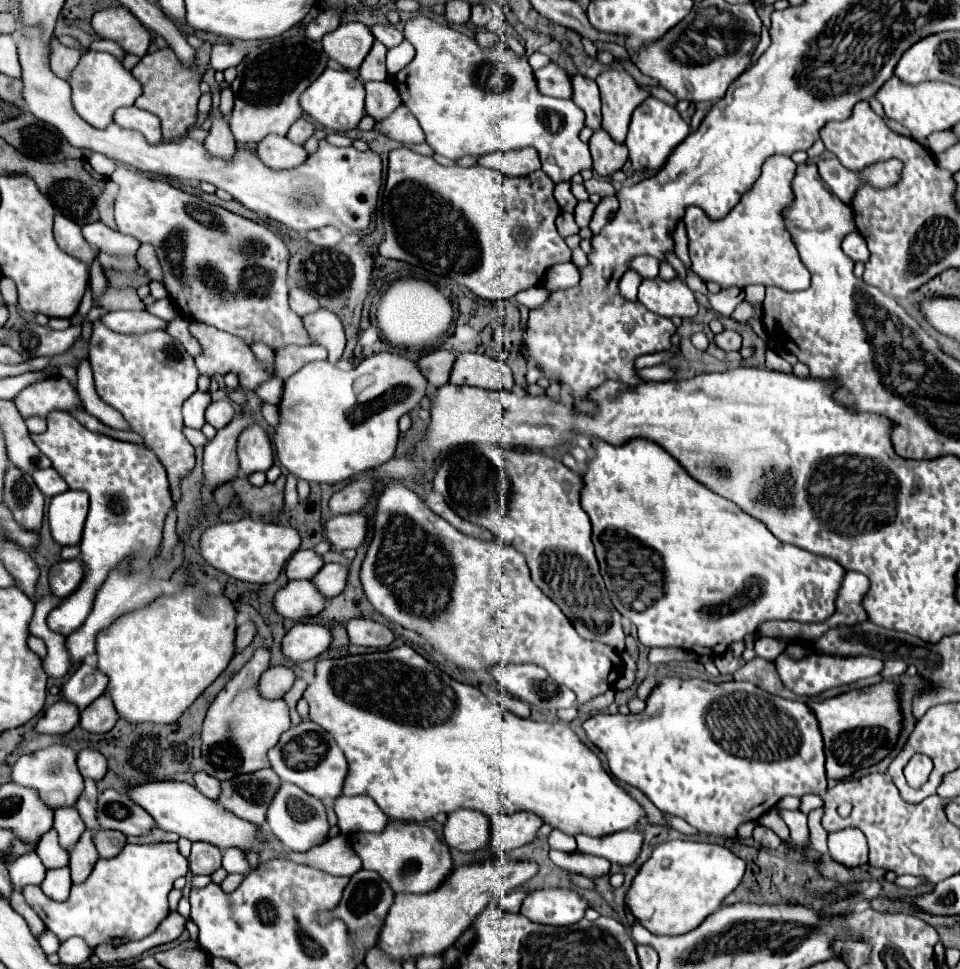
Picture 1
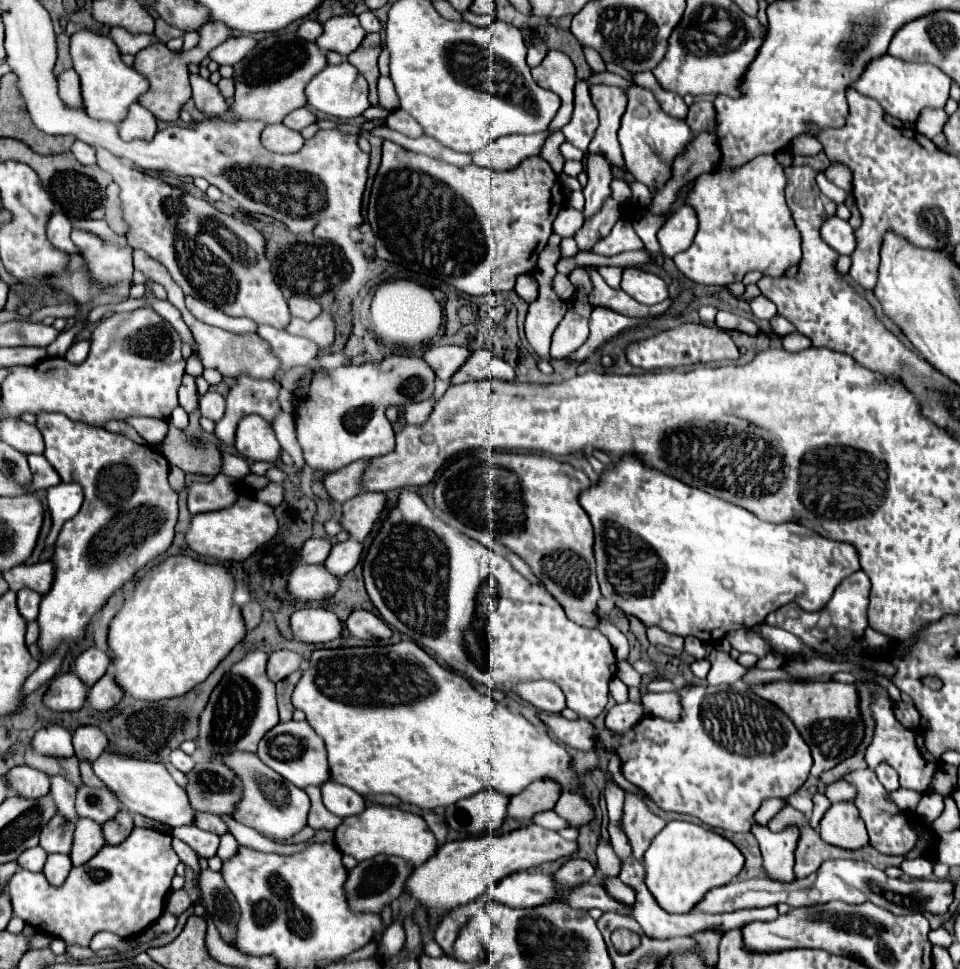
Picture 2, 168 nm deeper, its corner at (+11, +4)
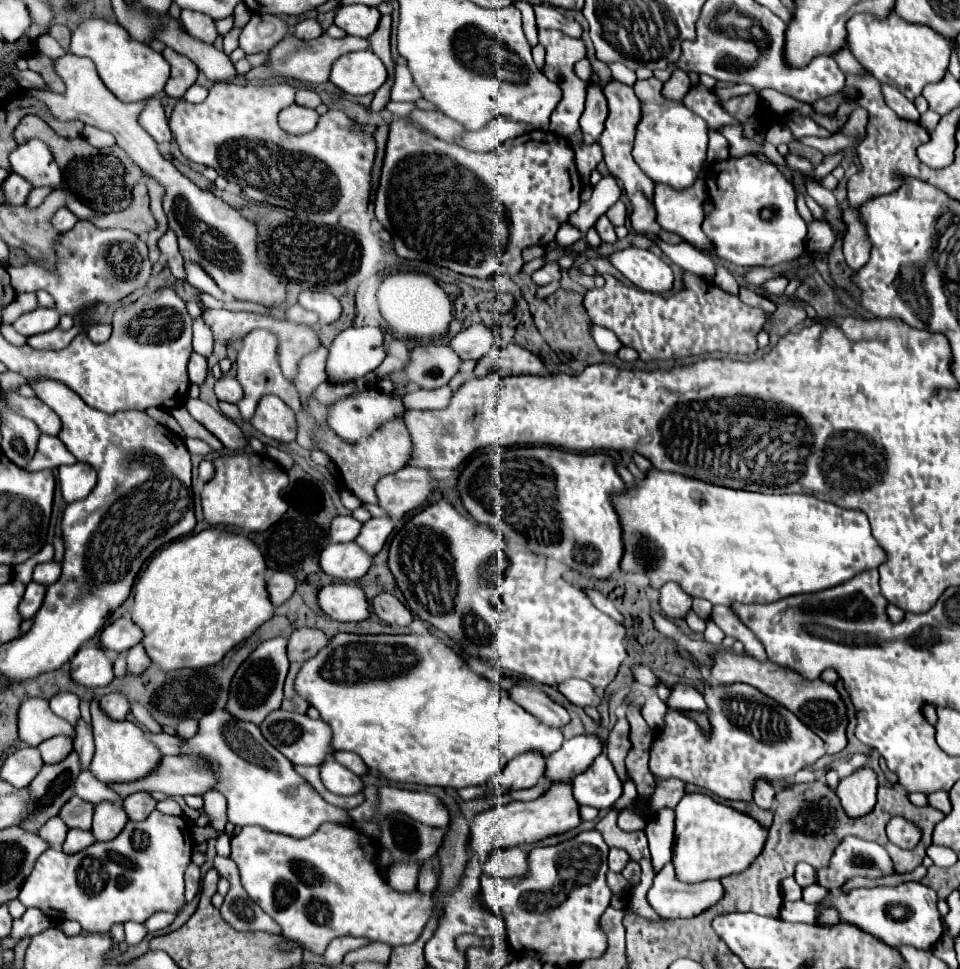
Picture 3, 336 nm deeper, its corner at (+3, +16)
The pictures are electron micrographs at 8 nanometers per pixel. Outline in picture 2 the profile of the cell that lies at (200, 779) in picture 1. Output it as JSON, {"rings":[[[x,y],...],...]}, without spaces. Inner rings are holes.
{"rings":[[[182,750],[172,752],[172,754],[170,754],[170,762],[172,762],[180,772],[184,772],[184,774],[186,774],[186,772],[190,772],[190,770],[194,768],[194,764],[196,764],[196,762],[194,762],[194,758],[192,758],[192,756],[188,756],[188,754],[184,754]]]}

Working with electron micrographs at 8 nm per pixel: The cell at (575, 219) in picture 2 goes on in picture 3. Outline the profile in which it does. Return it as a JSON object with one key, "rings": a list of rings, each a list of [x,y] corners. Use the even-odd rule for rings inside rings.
{"rings":[[[562,224],[562,228],[560,228],[558,234],[556,234],[556,242],[558,242],[560,246],[572,246],[572,244],[576,244],[578,240],[580,240],[580,236],[578,236],[576,228],[568,228],[568,224]]]}

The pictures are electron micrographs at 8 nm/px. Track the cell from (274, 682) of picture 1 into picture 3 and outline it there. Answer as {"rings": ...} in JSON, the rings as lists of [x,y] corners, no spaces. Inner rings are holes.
{"rings":[[[298,628],[288,640],[288,658],[290,662],[304,662],[316,656],[328,642],[330,638],[318,628]]]}

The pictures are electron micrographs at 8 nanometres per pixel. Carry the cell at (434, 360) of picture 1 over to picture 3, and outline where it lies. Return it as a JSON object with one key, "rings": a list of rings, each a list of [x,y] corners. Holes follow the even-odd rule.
{"rings":[[[472,324],[470,328],[458,332],[450,346],[462,360],[480,360],[498,344],[498,334],[486,324]]]}

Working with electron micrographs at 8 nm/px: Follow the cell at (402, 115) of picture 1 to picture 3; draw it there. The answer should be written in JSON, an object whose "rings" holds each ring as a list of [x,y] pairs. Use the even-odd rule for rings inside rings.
{"rings":[[[414,110],[410,114],[410,118],[412,118],[412,122],[420,124],[424,130],[428,130],[430,134],[434,134],[434,136],[446,140],[446,142],[454,142],[454,140],[462,138],[462,134],[466,132],[466,128],[462,124],[458,124],[456,120],[450,120],[442,112]]]}

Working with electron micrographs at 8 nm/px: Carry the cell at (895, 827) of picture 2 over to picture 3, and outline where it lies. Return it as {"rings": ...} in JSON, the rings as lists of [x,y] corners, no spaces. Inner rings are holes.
{"rings":[[[894,816],[888,822],[886,834],[888,834],[890,842],[894,842],[900,848],[914,848],[920,840],[920,830],[916,826],[912,826],[912,822],[902,820],[902,816]]]}

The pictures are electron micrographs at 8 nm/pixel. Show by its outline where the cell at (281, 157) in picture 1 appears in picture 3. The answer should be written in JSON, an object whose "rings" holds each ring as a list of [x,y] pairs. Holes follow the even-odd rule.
{"rings":[[[292,104],[280,112],[278,122],[288,134],[304,134],[316,126],[318,112],[312,108]]]}

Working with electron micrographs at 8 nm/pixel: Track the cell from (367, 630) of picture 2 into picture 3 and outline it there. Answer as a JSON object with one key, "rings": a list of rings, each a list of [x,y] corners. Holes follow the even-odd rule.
{"rings":[[[378,594],[372,600],[374,612],[388,624],[398,624],[398,626],[408,626],[414,620],[414,614],[392,594]]]}

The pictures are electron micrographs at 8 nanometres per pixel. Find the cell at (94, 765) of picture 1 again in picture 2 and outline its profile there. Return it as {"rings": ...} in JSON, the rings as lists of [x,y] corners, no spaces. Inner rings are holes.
{"rings":[[[82,726],[74,732],[72,736],[72,744],[74,744],[74,754],[80,762],[94,762],[106,748],[108,740],[106,736],[92,726]]]}

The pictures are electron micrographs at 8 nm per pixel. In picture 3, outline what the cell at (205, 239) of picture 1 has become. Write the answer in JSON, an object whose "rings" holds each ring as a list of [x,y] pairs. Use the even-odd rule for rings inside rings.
{"rings":[[[66,54],[54,60],[58,75],[66,84],[64,94],[47,94],[38,89],[24,91],[24,95],[34,97],[46,104],[56,120],[80,120],[84,124],[108,130],[114,134],[116,144],[140,164],[144,174],[154,176],[166,188],[164,196],[164,212],[168,216],[168,226],[176,230],[180,252],[186,260],[196,260],[214,280],[216,284],[232,294],[236,300],[248,300],[264,306],[278,306],[286,300],[284,284],[280,278],[260,264],[256,256],[256,226],[246,220],[238,210],[216,198],[212,192],[198,188],[186,176],[182,176],[172,162],[162,158],[158,152],[158,144],[152,136],[138,124],[138,116],[144,110],[148,100],[140,100],[134,104],[126,104],[118,100],[100,80],[92,60]]]}

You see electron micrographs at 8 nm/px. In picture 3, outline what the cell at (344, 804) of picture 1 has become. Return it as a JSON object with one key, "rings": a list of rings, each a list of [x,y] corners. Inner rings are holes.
{"rings":[[[324,760],[324,764],[320,764],[320,778],[322,784],[334,792],[334,794],[342,794],[342,796],[350,796],[356,794],[364,788],[360,776],[356,776],[354,772],[350,772],[346,766],[342,766],[336,760]]]}

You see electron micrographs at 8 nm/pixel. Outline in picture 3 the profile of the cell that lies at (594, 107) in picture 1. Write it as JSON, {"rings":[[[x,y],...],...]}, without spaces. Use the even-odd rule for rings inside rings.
{"rings":[[[594,84],[588,86],[588,96],[586,96],[586,108],[580,116],[580,130],[590,134],[594,140],[600,138],[604,132],[604,122],[608,116],[608,104],[602,94],[602,90]]]}

